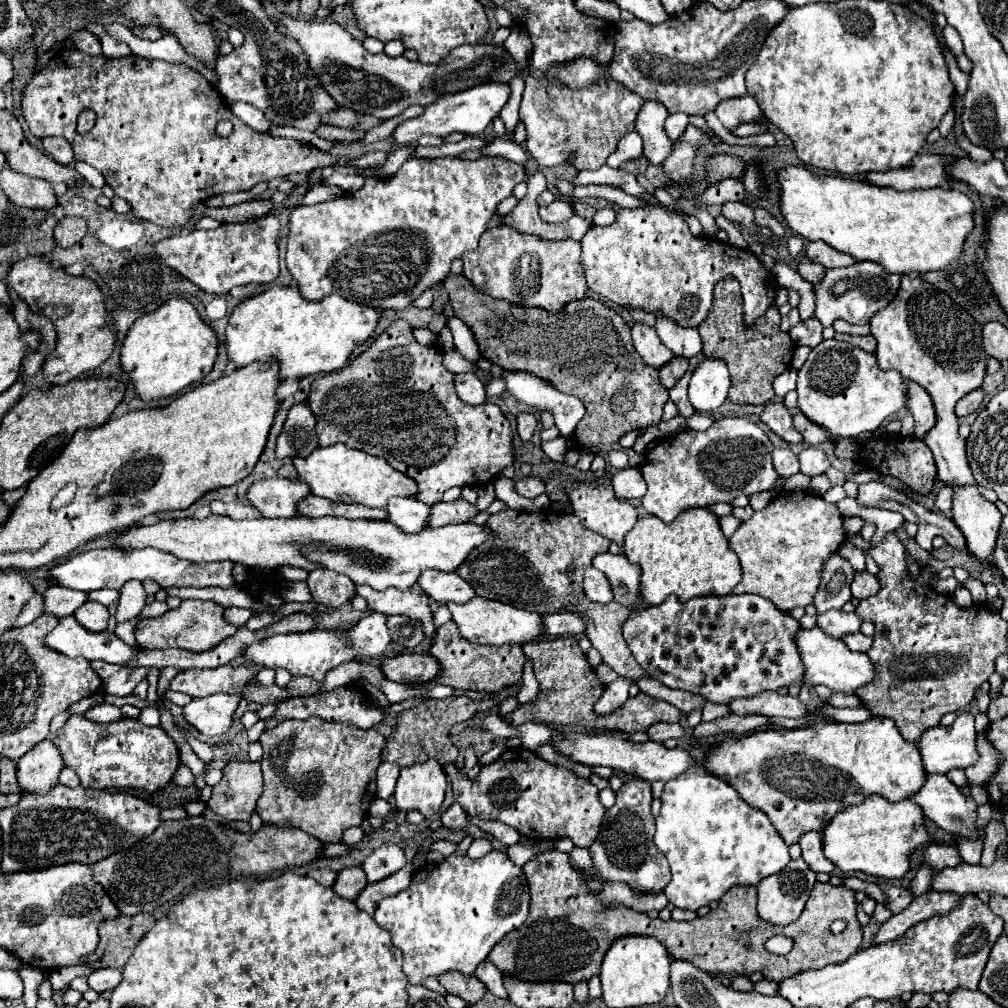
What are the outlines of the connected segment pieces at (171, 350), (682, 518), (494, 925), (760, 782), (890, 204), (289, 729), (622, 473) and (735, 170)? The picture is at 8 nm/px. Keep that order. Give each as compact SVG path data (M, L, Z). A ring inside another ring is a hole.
M172 297L156 311L134 321L122 343L122 369L134 381L138 397L144 401L158 397L172 397L186 389L190 383L206 377L218 355L218 335L204 323L196 307L180 297Z
M688 509L668 525L652 515L638 519L624 537L624 555L642 569L640 597L646 605L660 605L668 595L676 595L680 603L694 597L722 597L732 593L742 577L736 553L728 547L718 517L708 509Z
M490 851L482 859L468 859L466 855L450 855L440 863L426 863L414 871L408 889L394 897L386 897L374 911L374 921L386 929L392 943L404 953L404 973L414 985L424 983L428 977L440 977L446 971L460 971L474 975L476 967L488 957L492 947L512 929L520 927L528 917L530 889L522 867L514 865L506 853Z
M874 717L864 723L818 721L806 729L766 729L740 739L726 737L722 743L706 751L704 767L730 783L748 805L768 813L778 833L786 839L786 845L798 843L800 835L808 831L820 831L820 827L848 803L862 803L874 793L888 801L900 801L918 791L926 779L916 743L902 739L892 719L884 717Z
M784 167L776 171L776 179L780 183L780 213L790 223L790 229L808 239L818 241L822 239L830 247L852 255L856 261L876 261L888 271L896 271L898 275L916 271L938 271L952 259L958 259L962 255L962 245L968 233L972 231L972 201L956 191L956 189L944 189L944 187L932 187L932 189L912 189L912 191L896 191L896 189L884 189L876 187L864 181L856 181L850 177L840 175L818 175L808 171L806 167Z
M308 717L290 719L264 731L260 743L264 749L260 761L264 791L258 799L258 815L264 823L302 829L322 843L340 843L346 829L360 827L368 805L376 799L376 769L386 747L382 733L350 723Z
M626 467L614 473L612 487L618 499L640 499L646 491L646 483L638 469Z
M718 155L714 159L708 161L710 163L710 169L708 169L708 177L712 183L718 183L722 179L728 179L728 177L734 177L734 179L740 179L742 175L742 161L738 157L732 157L732 155Z

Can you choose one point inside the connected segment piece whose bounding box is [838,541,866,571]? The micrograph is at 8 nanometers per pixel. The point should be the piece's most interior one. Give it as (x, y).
(851, 552)

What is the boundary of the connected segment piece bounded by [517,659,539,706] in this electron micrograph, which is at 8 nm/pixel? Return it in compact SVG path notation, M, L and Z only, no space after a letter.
M525 660L522 676L522 687L517 695L517 701L520 706L532 701L538 693L539 684L533 673L532 662Z

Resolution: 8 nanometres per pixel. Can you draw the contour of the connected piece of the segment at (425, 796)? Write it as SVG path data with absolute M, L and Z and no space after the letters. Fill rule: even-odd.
M440 763L404 767L396 783L396 809L420 811L426 819L440 811L446 793L446 773Z

